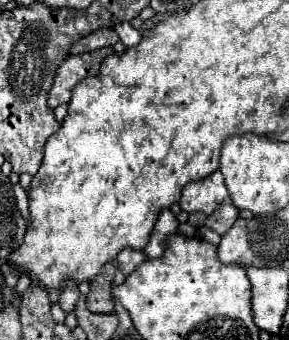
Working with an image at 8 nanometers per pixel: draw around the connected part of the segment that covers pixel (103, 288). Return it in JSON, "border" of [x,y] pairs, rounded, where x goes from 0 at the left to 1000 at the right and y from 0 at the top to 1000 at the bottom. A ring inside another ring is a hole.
{"border":[[[388,774],[360,779],[332,821],[311,832],[311,868],[298,874],[298,903],[318,921],[388,921],[388,821],[394,821],[401,785]]]}

